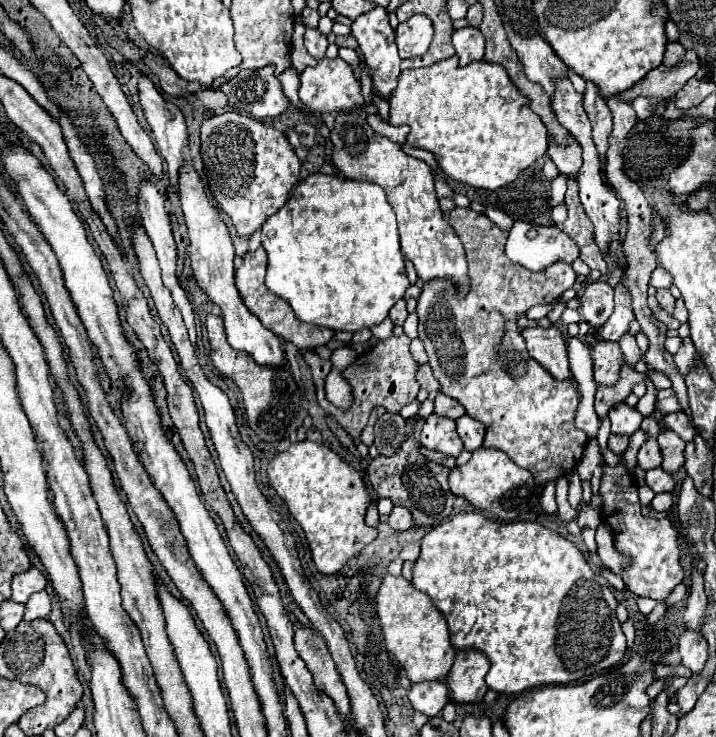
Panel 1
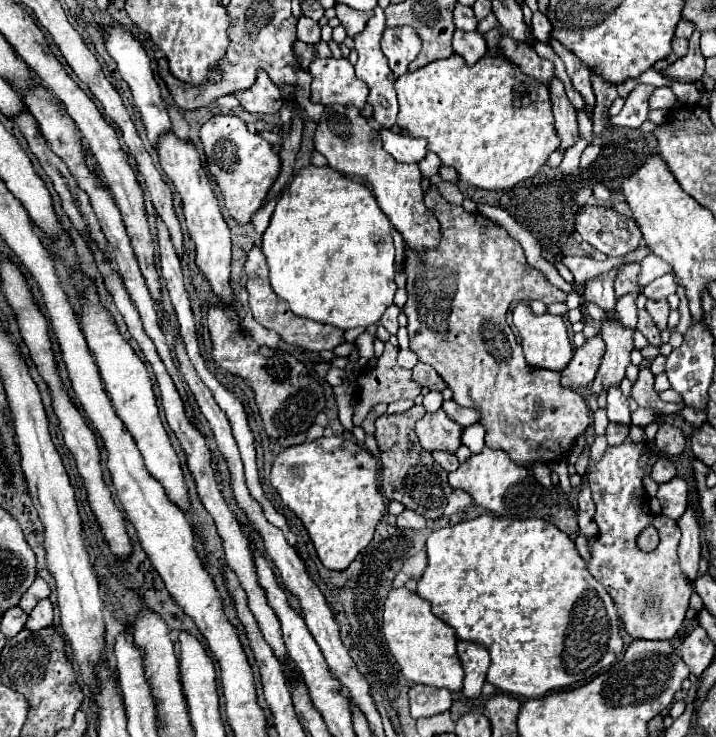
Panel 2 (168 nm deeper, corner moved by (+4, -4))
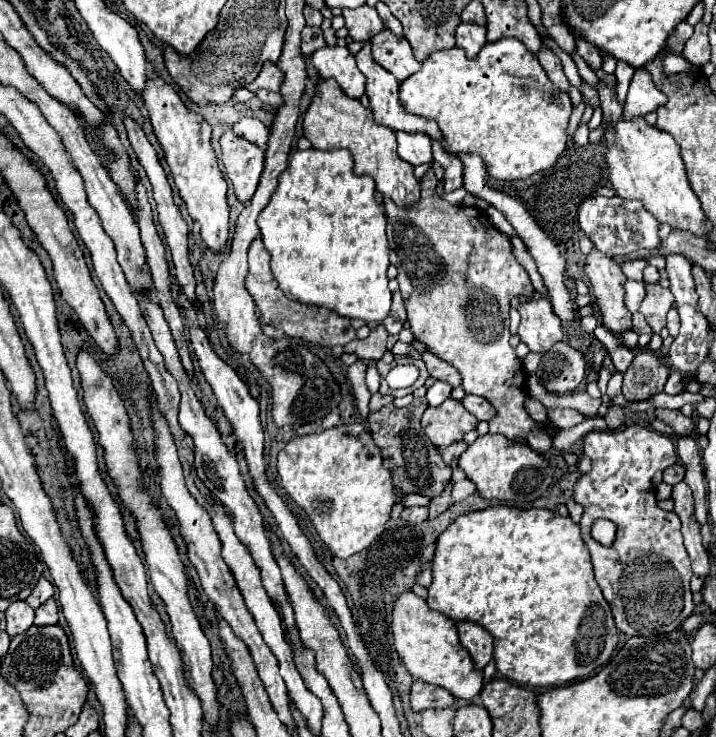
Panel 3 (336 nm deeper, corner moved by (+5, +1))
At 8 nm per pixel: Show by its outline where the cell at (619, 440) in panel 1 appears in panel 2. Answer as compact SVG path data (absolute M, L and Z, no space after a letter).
M616 423L608 425L608 429L606 429L608 445L622 445L626 437L628 437L628 427L626 425L616 425Z

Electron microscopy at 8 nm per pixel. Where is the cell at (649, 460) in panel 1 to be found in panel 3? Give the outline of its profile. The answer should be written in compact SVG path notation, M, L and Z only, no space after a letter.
M675 464L675 466L671 466L671 468L667 468L665 472L663 472L663 482L665 484L679 484L681 480L683 480L683 476L685 476L685 472L683 472L683 468L685 466L681 466L681 464Z

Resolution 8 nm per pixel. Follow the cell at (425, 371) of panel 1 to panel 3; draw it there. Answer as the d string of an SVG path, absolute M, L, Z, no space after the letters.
M423 352L423 360L425 360L427 370L429 370L429 374L431 374L433 378L445 380L445 382L449 382L449 384L455 386L455 388L461 386L461 376L457 374L457 368L449 366L445 360L437 358L433 352Z

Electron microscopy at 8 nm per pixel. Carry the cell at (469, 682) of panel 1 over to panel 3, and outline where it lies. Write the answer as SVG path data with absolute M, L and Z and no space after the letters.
M457 622L459 640L469 650L477 670L483 670L493 658L493 636L475 622Z

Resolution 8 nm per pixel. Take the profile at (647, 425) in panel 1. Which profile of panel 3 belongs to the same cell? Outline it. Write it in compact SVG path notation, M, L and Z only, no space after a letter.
M643 350L635 356L623 380L623 396L629 402L649 400L653 394L663 392L663 386L671 374L671 368L661 364L659 356L651 350Z

